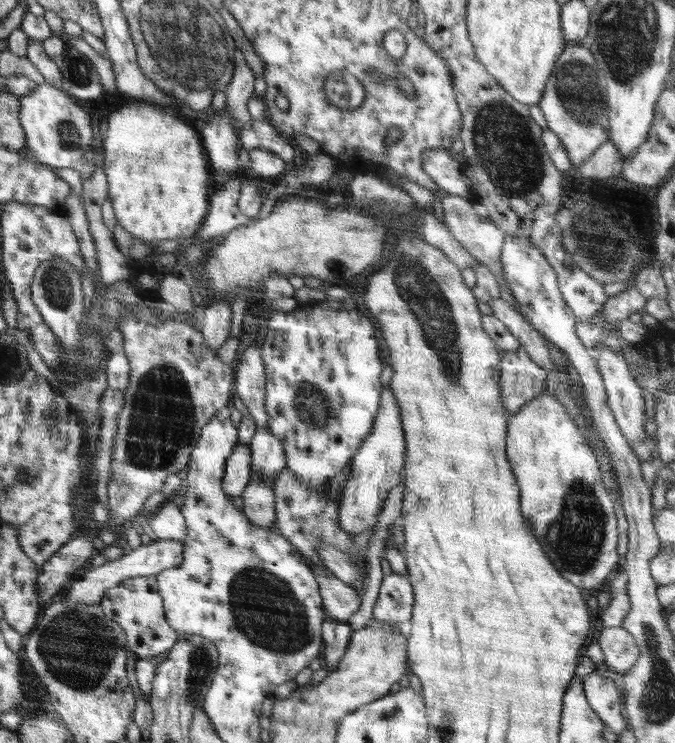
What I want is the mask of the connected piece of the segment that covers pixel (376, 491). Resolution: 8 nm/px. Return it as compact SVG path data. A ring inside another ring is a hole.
M386 387L381 392L380 408L374 419L372 432L356 451L349 478L341 489L338 525L342 527L342 531L350 535L359 535L376 526L388 492L398 487L403 480L404 454L406 454L406 439L400 419L400 407L392 389Z

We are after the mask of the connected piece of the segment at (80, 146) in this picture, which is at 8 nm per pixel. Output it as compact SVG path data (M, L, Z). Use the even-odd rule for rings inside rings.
M48 83L37 85L30 94L27 94L26 96L21 97L20 100L20 112L18 112L18 119L20 119L20 124L22 125L22 128L24 129L24 135L26 135L26 146L30 148L31 152L33 153L33 156L38 159L38 161L42 164L48 165L49 167L53 168L70 168L72 167L78 160L84 156L84 154L87 151L90 151L93 149L94 146L94 132L92 131L92 127L90 127L90 114L88 111L82 109L80 105L76 103L76 100L72 98L71 95L68 95L66 91L63 91L61 88L56 88L52 85L49 85Z

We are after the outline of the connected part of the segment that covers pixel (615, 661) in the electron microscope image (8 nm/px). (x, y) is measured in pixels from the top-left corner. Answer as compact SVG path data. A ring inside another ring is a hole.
M621 626L603 627L596 642L604 655L603 663L622 676L628 673L640 653L635 638Z

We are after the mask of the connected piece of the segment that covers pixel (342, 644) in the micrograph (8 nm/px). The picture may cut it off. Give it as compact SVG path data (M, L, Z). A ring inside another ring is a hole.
M322 612L321 635L324 648L322 657L328 673L332 673L340 662L342 655L349 644L352 636L352 627L348 621L338 620L326 612Z

